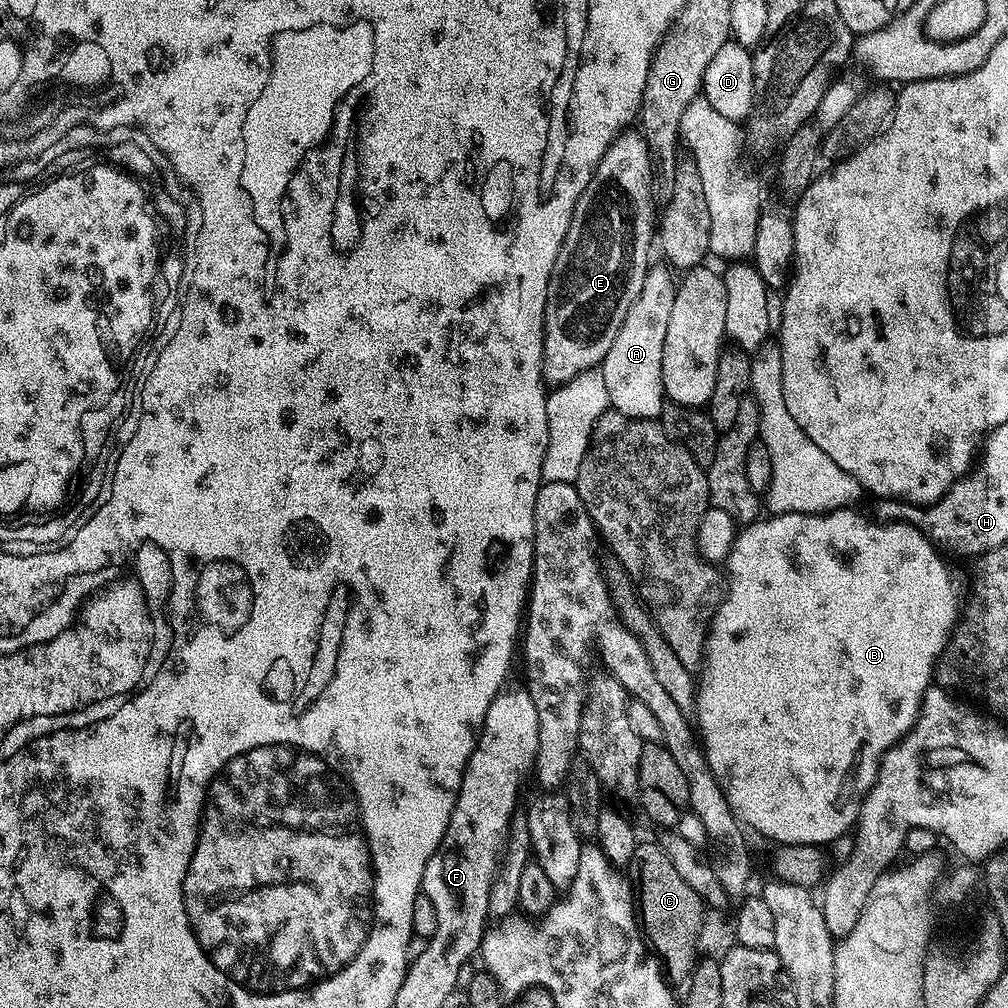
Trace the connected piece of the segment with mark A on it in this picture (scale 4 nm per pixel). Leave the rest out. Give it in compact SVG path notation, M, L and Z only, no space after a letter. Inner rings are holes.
M655 263L649 267L642 290L635 299L634 306L627 312L614 345L607 351L606 358L600 365L603 380L620 380L620 384L606 384L606 390L608 395L620 392L611 407L628 417L657 419L666 403L662 382L662 344L665 341L678 284L673 276L673 269L669 265L660 264Z

